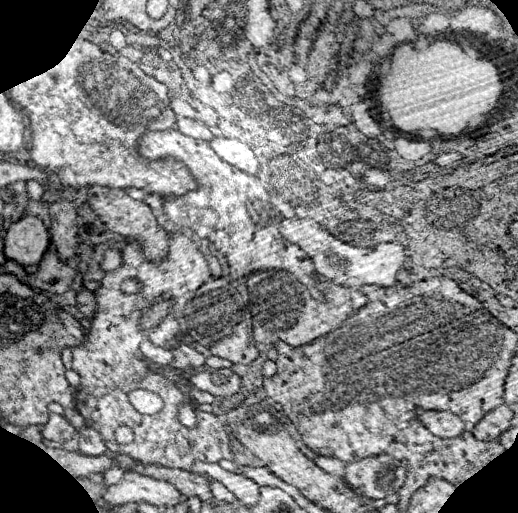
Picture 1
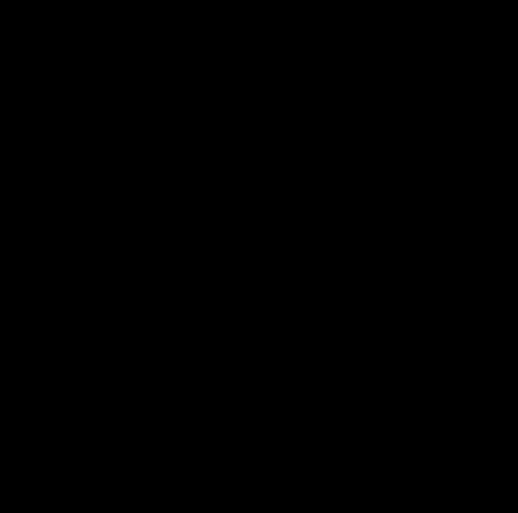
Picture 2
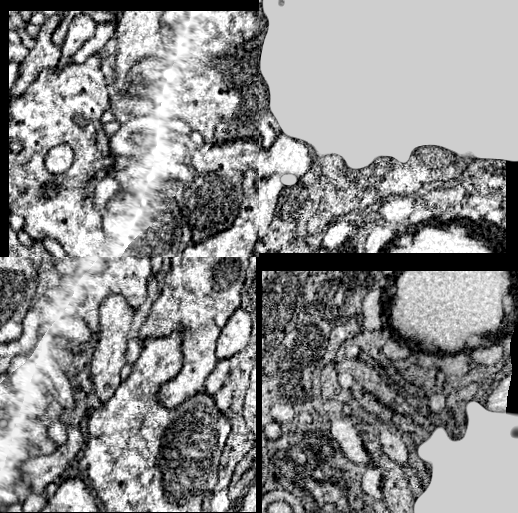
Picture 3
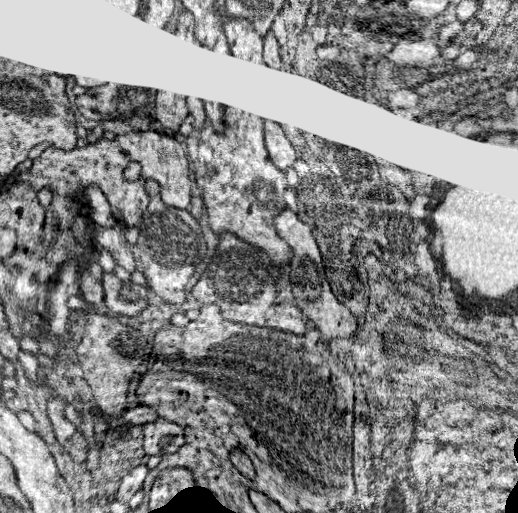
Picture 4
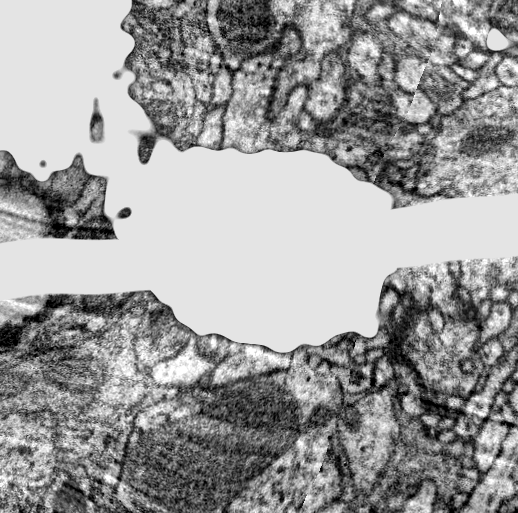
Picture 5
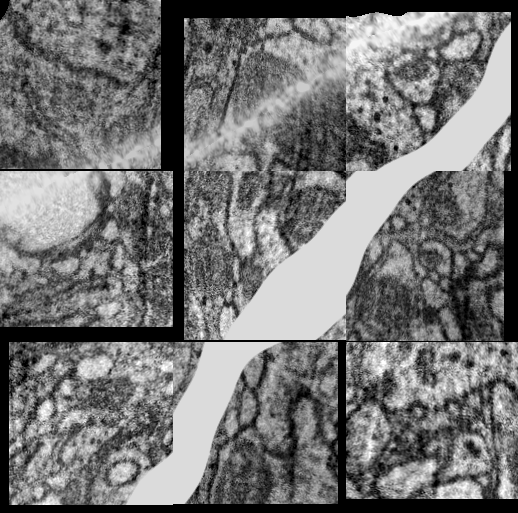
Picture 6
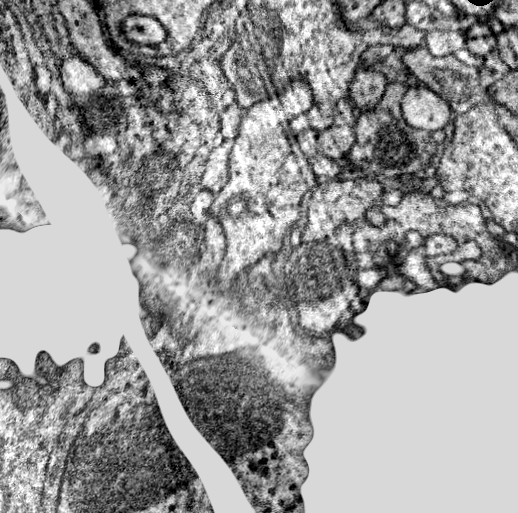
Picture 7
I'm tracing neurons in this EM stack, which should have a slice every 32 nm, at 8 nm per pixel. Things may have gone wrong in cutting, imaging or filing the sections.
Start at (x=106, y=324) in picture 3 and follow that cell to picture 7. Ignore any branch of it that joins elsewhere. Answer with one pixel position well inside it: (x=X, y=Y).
(x=334, y=142)

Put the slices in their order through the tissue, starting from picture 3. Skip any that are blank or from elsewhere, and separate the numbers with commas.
3, 1, 6, 4, 5, 7

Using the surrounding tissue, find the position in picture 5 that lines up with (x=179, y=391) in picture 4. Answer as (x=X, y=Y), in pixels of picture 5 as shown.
(x=307, y=457)

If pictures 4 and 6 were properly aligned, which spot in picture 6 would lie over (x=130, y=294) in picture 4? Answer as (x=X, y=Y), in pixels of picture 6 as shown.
(x=430, y=257)

